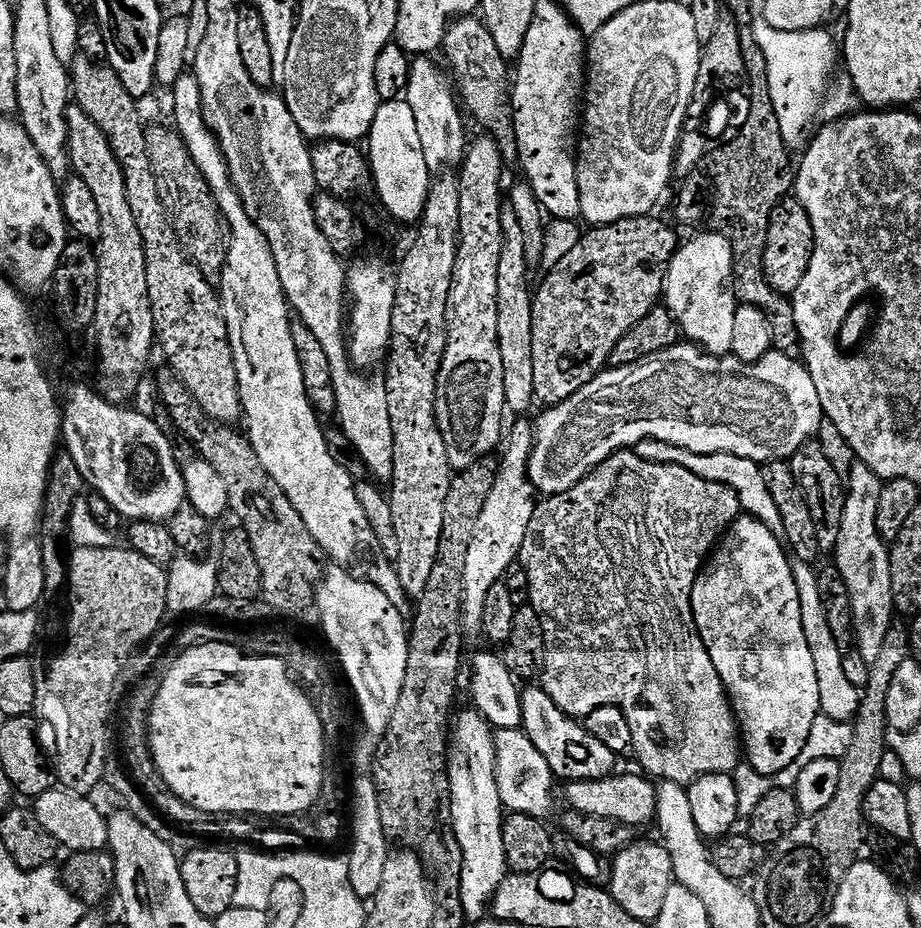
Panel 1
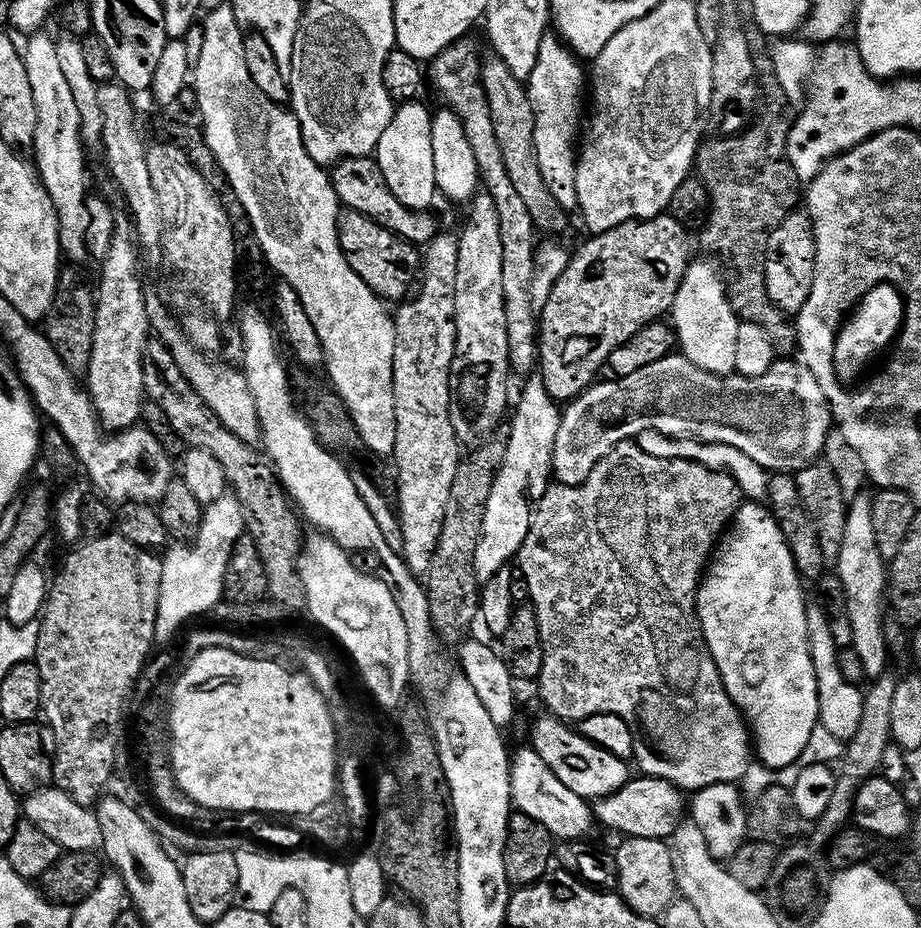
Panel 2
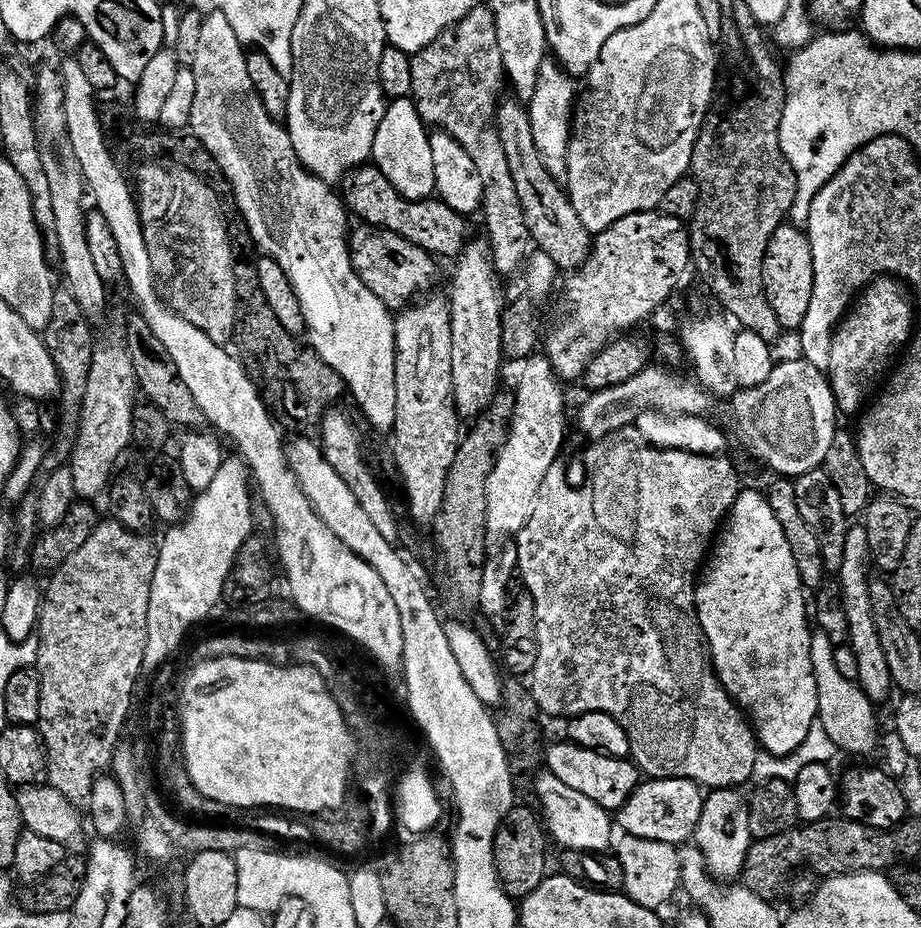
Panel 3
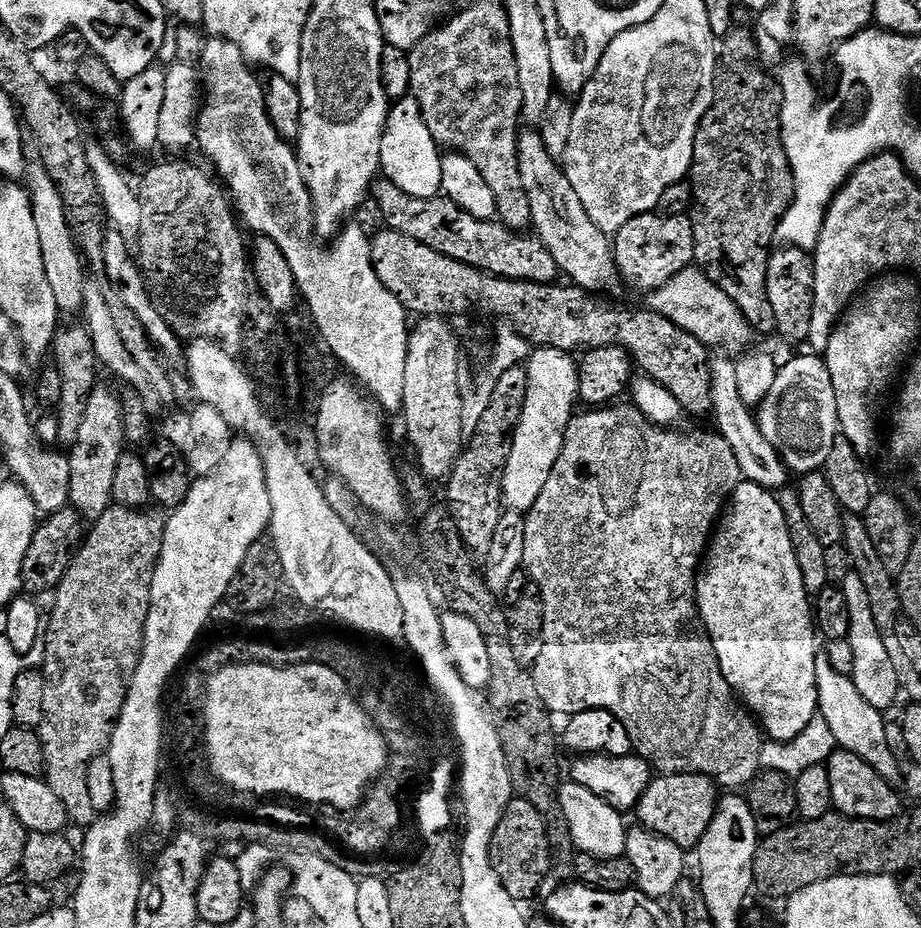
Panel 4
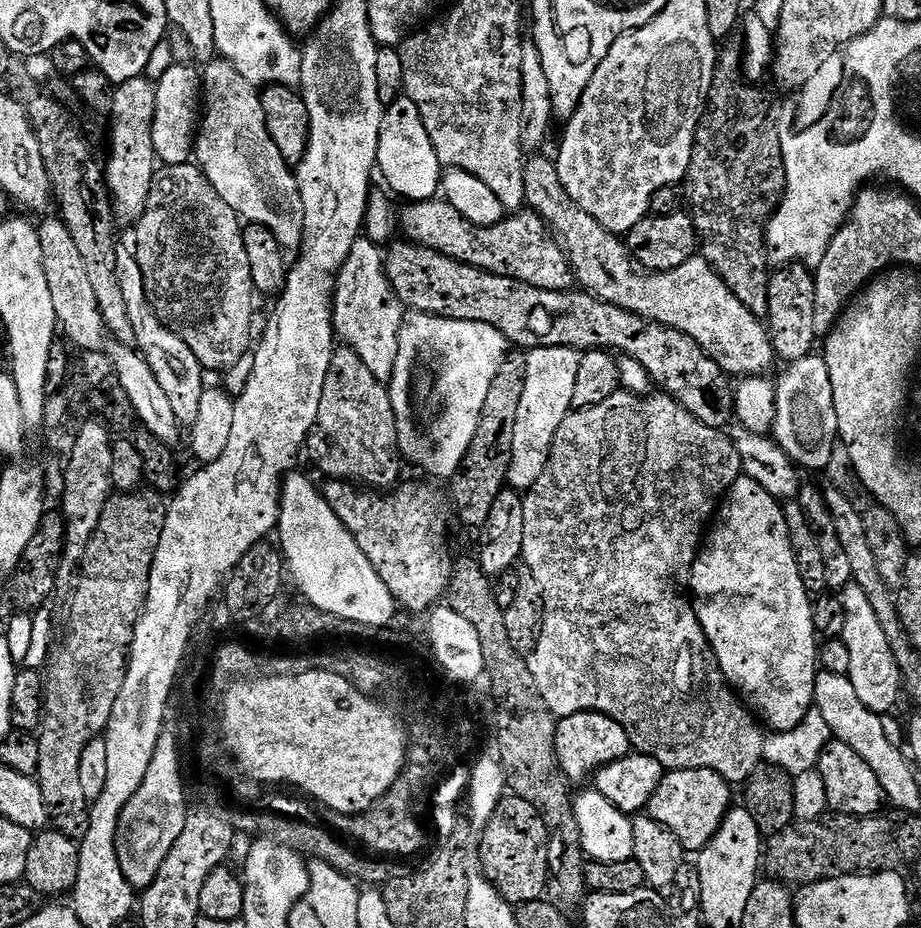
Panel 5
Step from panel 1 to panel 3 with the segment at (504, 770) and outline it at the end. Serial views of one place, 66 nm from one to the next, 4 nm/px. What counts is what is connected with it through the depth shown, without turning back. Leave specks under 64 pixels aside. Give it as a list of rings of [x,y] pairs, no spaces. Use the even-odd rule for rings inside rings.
[[[543,771],[537,775],[536,794],[544,810],[542,811],[547,829],[551,837],[567,851],[576,852],[608,852],[614,842],[614,820],[611,813],[591,802],[590,798],[564,786],[552,772]]]

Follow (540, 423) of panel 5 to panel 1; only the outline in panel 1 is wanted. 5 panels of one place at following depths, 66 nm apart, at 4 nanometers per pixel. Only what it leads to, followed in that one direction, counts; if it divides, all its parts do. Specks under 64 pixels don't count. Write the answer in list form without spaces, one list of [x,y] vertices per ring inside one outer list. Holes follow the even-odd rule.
[[[520,418],[516,425],[511,425],[510,435],[503,449],[504,461],[498,464],[494,490],[478,514],[478,526],[474,526],[474,539],[470,542],[470,554],[466,554],[466,574],[462,574],[462,610],[464,626],[469,633],[481,631],[486,596],[494,584],[505,579],[508,567],[517,563],[522,542],[526,542],[526,530],[532,521],[537,501],[532,500],[534,489],[528,470],[528,461],[532,458],[534,447],[534,428],[527,424],[527,419]]]

